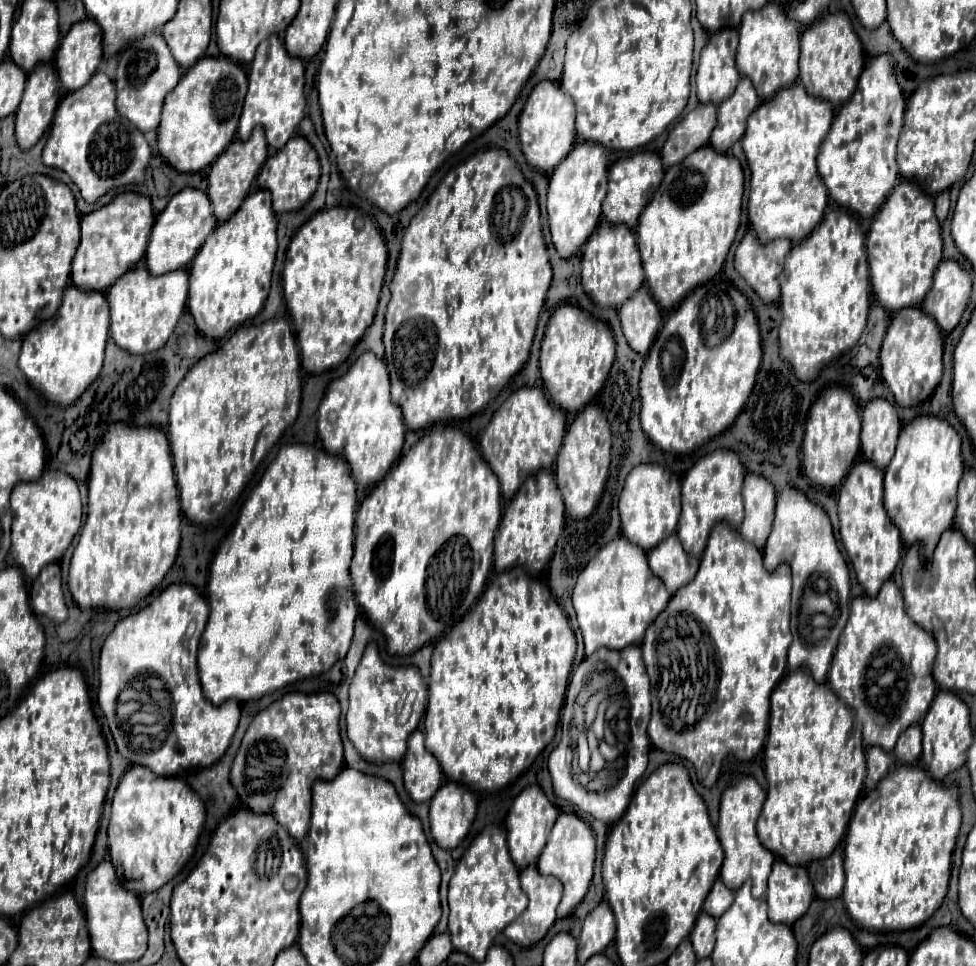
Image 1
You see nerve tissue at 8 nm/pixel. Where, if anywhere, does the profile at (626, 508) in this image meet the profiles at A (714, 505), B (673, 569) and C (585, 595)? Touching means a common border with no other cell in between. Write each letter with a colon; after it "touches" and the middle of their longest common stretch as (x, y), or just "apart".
A: touches (681, 505)
B: touches (660, 542)
C: touches (632, 542)

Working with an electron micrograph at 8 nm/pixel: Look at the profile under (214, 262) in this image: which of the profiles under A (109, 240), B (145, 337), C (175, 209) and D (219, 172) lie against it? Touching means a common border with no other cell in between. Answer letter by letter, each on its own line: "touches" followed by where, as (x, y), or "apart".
A: apart
B: touches (187, 290)
C: touches (202, 245)
D: touches (237, 208)

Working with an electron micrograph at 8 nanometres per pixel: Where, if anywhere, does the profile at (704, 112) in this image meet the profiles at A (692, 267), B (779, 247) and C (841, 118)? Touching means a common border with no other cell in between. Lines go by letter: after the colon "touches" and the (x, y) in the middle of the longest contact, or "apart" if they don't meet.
A: touches (686, 157)
B: apart
C: apart

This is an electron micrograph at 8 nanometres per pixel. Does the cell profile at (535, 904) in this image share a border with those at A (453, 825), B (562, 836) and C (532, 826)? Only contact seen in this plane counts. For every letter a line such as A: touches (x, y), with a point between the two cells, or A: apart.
A: apart
B: touches (561, 885)
C: touches (527, 866)

